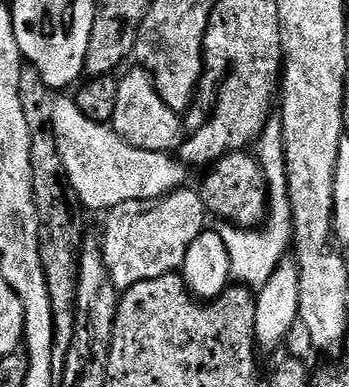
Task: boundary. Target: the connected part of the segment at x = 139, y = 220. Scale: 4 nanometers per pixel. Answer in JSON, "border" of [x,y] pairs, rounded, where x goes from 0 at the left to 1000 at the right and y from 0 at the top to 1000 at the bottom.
{"border":[[[567,488],[496,491],[461,512],[387,514],[304,545],[289,623],[298,687],[341,755],[381,734],[510,700],[542,630],[587,592],[587,540]]]}

